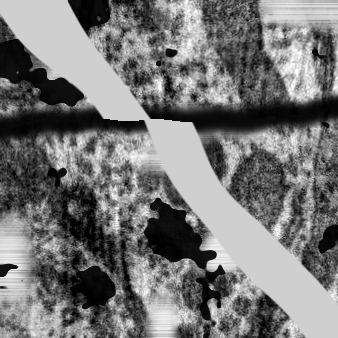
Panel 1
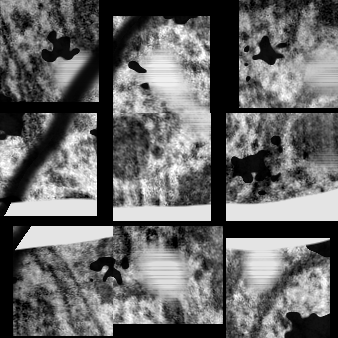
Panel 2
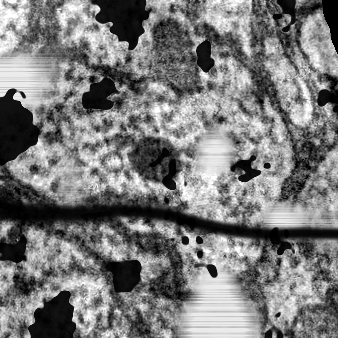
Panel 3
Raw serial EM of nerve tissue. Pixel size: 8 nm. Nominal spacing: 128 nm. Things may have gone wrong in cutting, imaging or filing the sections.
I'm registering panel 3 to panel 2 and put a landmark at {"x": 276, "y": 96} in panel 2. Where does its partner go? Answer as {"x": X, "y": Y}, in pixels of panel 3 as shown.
{"x": 25, "y": 172}

